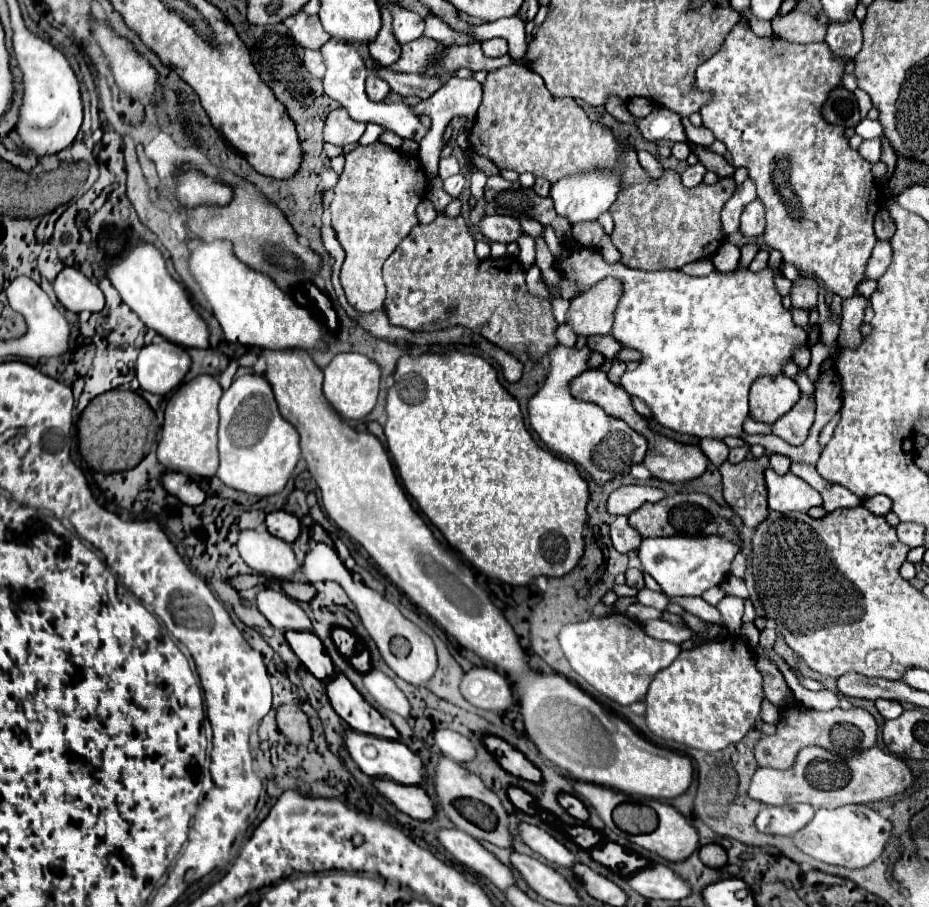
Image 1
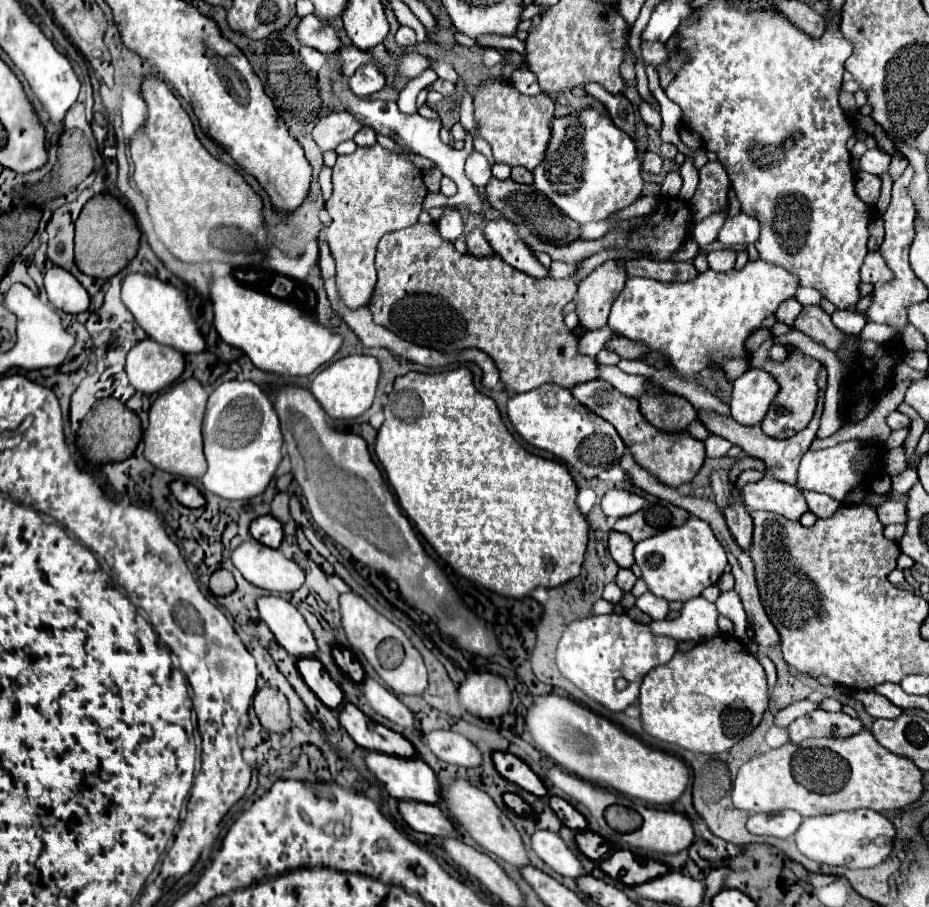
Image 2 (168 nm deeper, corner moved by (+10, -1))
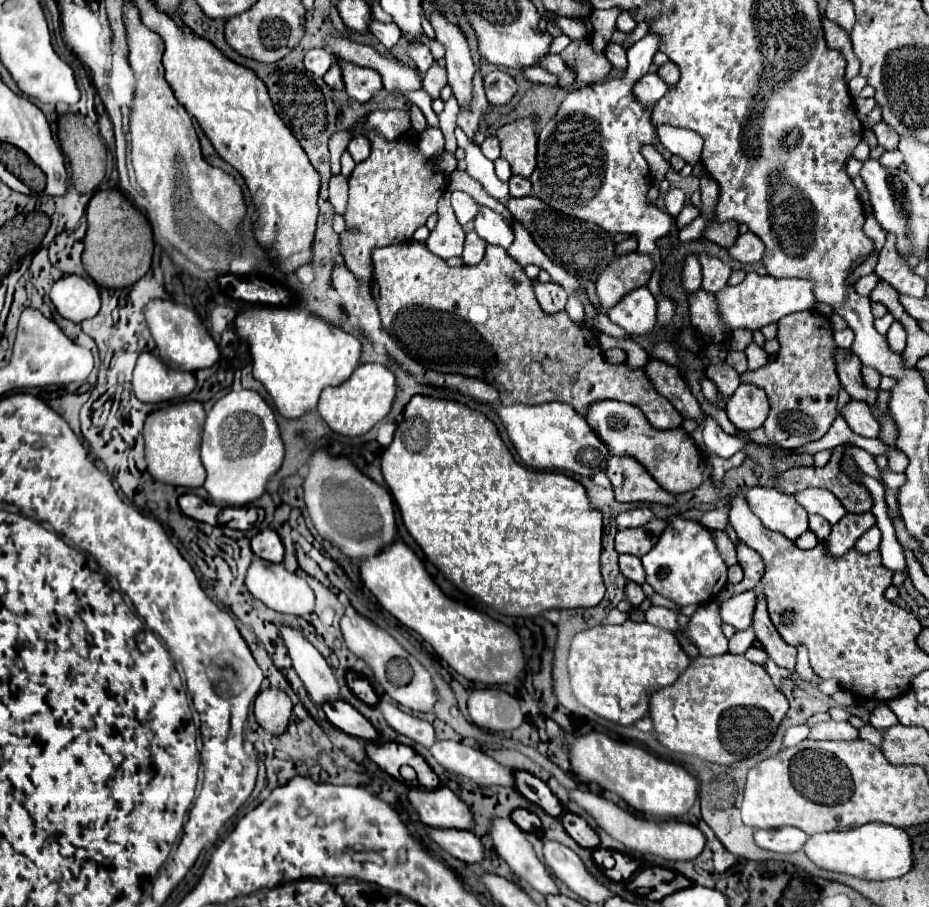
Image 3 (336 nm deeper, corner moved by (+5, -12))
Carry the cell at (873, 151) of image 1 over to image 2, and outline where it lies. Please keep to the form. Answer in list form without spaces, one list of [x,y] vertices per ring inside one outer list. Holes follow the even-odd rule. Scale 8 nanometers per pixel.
[[[867,149],[861,155],[861,171],[867,171],[871,175],[887,175],[889,173],[889,163],[891,163],[891,155],[881,151],[881,149]]]

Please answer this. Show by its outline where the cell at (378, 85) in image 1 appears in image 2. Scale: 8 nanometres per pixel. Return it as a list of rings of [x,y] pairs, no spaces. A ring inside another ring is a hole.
[[[365,63],[361,65],[353,77],[349,79],[349,89],[357,95],[357,97],[369,97],[377,91],[381,91],[385,87],[385,77],[379,71],[379,67],[375,63]]]

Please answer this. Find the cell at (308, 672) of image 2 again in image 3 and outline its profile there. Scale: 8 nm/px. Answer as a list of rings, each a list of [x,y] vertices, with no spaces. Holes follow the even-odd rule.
[[[334,700],[334,702],[328,702],[328,704],[322,704],[322,710],[326,714],[326,718],[336,726],[340,728],[342,732],[350,734],[350,736],[358,736],[358,738],[364,738],[364,740],[376,740],[378,734],[374,730],[374,726],[354,708],[350,706],[348,702],[344,700]]]

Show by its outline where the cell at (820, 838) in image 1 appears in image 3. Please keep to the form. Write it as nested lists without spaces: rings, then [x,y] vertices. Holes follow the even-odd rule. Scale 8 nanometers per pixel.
[[[870,822],[844,832],[814,834],[806,840],[804,852],[822,870],[842,872],[864,880],[890,880],[904,876],[912,868],[910,836],[904,830],[882,822]]]

